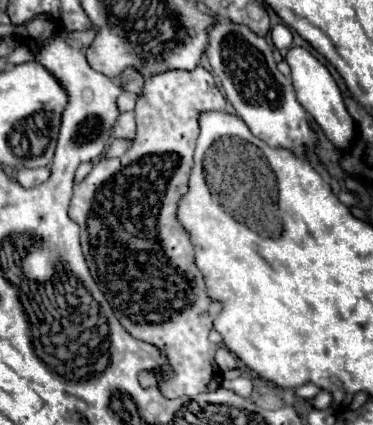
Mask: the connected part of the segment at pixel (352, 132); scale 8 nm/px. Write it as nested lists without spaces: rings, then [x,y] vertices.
[[[290,48],[286,54],[286,62],[288,62],[290,72],[292,72],[292,82],[294,82],[298,102],[318,122],[322,132],[328,136],[328,140],[336,148],[348,148],[356,136],[356,126],[354,126],[354,120],[350,118],[348,110],[344,108],[340,88],[334,82],[334,78],[330,76],[330,72],[326,70],[326,66],[304,48]]]

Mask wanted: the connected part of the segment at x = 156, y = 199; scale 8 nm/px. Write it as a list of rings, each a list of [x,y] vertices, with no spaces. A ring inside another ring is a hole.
[[[196,66],[196,70],[192,72],[186,72],[186,70],[166,70],[162,74],[154,74],[152,78],[148,78],[144,82],[144,90],[142,90],[142,96],[138,96],[138,102],[136,102],[136,124],[138,124],[138,134],[132,142],[132,146],[126,150],[126,154],[122,154],[120,158],[110,158],[110,160],[100,160],[88,178],[84,178],[80,184],[74,186],[74,196],[72,196],[72,204],[70,204],[70,212],[68,216],[80,226],[80,242],[82,242],[82,252],[86,256],[86,262],[88,262],[88,268],[90,268],[90,274],[92,278],[96,280],[98,288],[102,290],[102,294],[106,296],[106,300],[110,302],[112,306],[112,312],[114,316],[120,320],[120,324],[128,330],[128,334],[132,334],[136,340],[142,340],[142,342],[148,342],[156,348],[160,348],[160,352],[166,356],[166,364],[168,368],[164,368],[162,372],[164,374],[172,374],[174,378],[162,378],[158,376],[158,372],[154,370],[144,370],[140,372],[138,380],[142,384],[142,388],[152,388],[156,386],[166,398],[174,400],[174,398],[180,398],[180,396],[196,396],[200,392],[208,392],[212,388],[218,386],[220,380],[214,380],[214,352],[216,352],[216,344],[212,344],[208,340],[208,334],[212,330],[212,320],[214,316],[220,312],[220,304],[218,302],[212,302],[208,296],[206,296],[206,286],[204,286],[204,278],[202,278],[202,272],[194,266],[194,246],[190,242],[190,236],[188,232],[178,224],[176,220],[176,202],[178,198],[186,192],[186,180],[188,180],[188,174],[192,170],[192,154],[194,154],[194,146],[196,146],[196,138],[198,138],[198,114],[204,112],[204,110],[226,110],[226,100],[222,96],[222,92],[218,90],[212,74],[204,68],[204,66]]]

